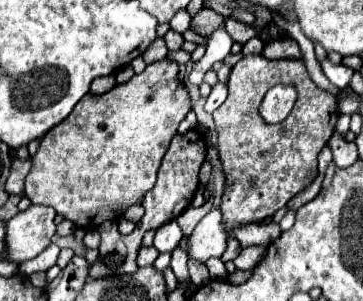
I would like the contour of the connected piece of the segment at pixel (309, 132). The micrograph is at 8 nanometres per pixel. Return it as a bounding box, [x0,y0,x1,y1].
[213,55,339,235]

